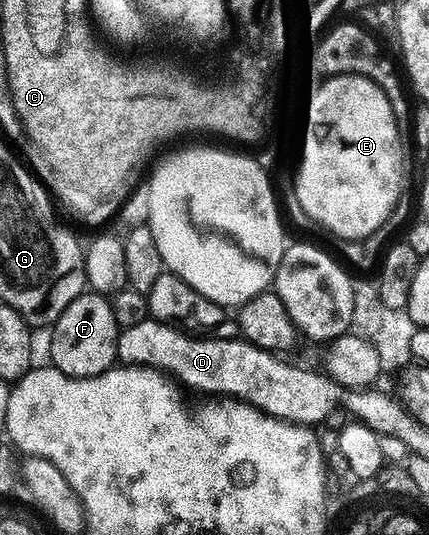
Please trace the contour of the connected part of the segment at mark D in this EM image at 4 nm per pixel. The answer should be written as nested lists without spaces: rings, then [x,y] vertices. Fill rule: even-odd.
[[[148,317],[141,324],[124,326],[120,329],[117,340],[117,359],[129,366],[148,366],[170,376],[176,383],[188,386],[191,390],[200,390],[205,396],[226,396],[231,400],[247,402],[263,410],[269,416],[279,418],[283,422],[294,422],[296,426],[314,427],[315,422],[323,422],[339,404],[344,401],[344,387],[339,386],[325,372],[319,374],[315,370],[306,370],[303,366],[294,366],[286,362],[286,357],[270,350],[257,348],[252,342],[237,338],[205,338],[192,336],[182,330],[166,326],[164,322],[156,322]]]

